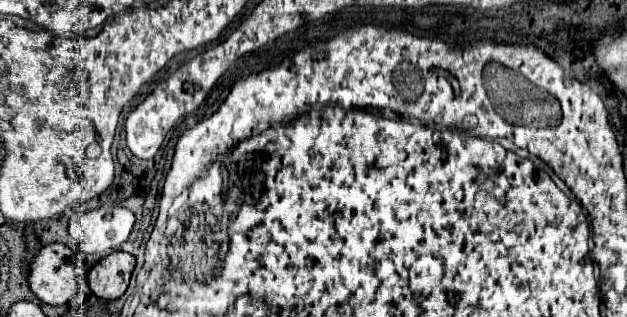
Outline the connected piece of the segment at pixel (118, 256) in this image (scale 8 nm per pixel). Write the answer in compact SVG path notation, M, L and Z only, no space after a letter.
M113 252L91 268L89 288L97 298L117 300L125 294L133 268L135 268L135 258L131 254Z

